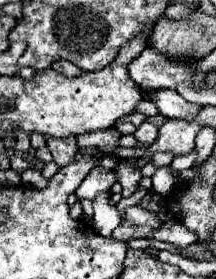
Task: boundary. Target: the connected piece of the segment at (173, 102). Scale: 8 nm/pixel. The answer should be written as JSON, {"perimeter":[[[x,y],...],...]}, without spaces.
{"perimeter":[[[140,88],[142,96],[152,100],[158,108],[158,112],[162,116],[170,116],[170,118],[182,118],[182,120],[192,120],[198,112],[200,106],[198,104],[190,104],[186,102],[180,94],[172,92],[170,88],[164,88],[160,92],[144,92],[144,88]]]}

